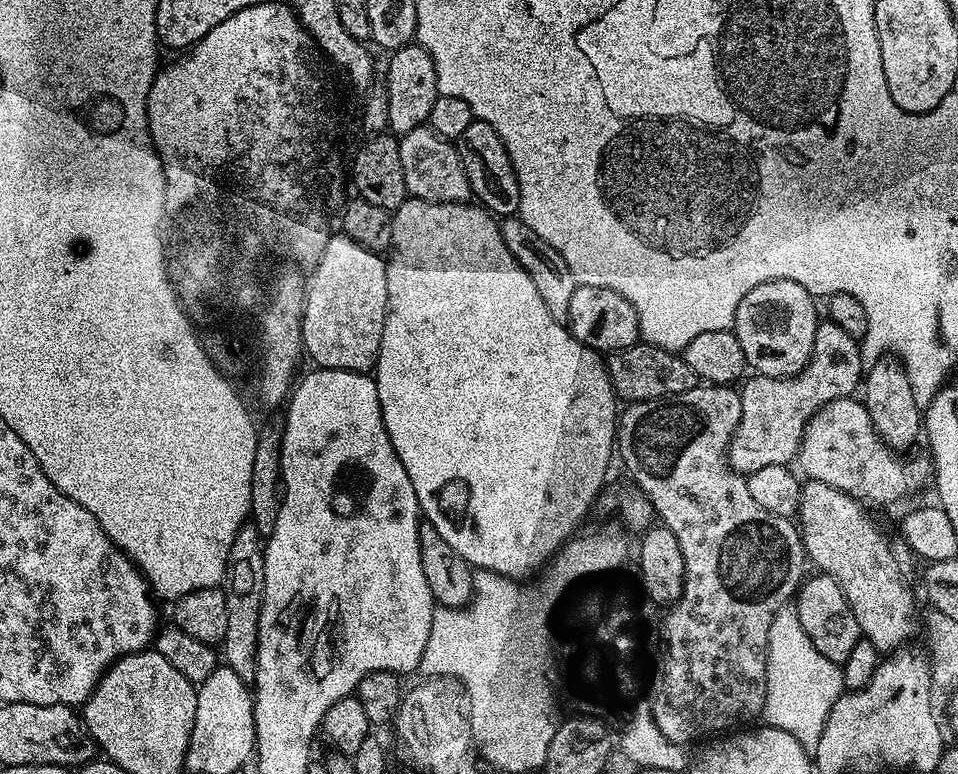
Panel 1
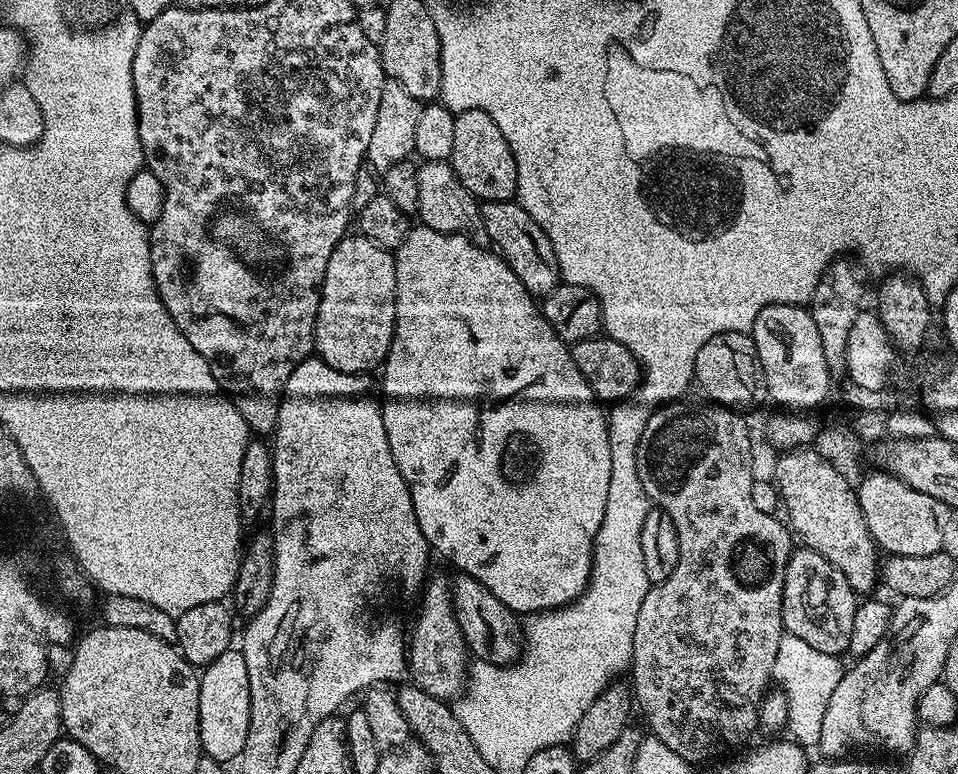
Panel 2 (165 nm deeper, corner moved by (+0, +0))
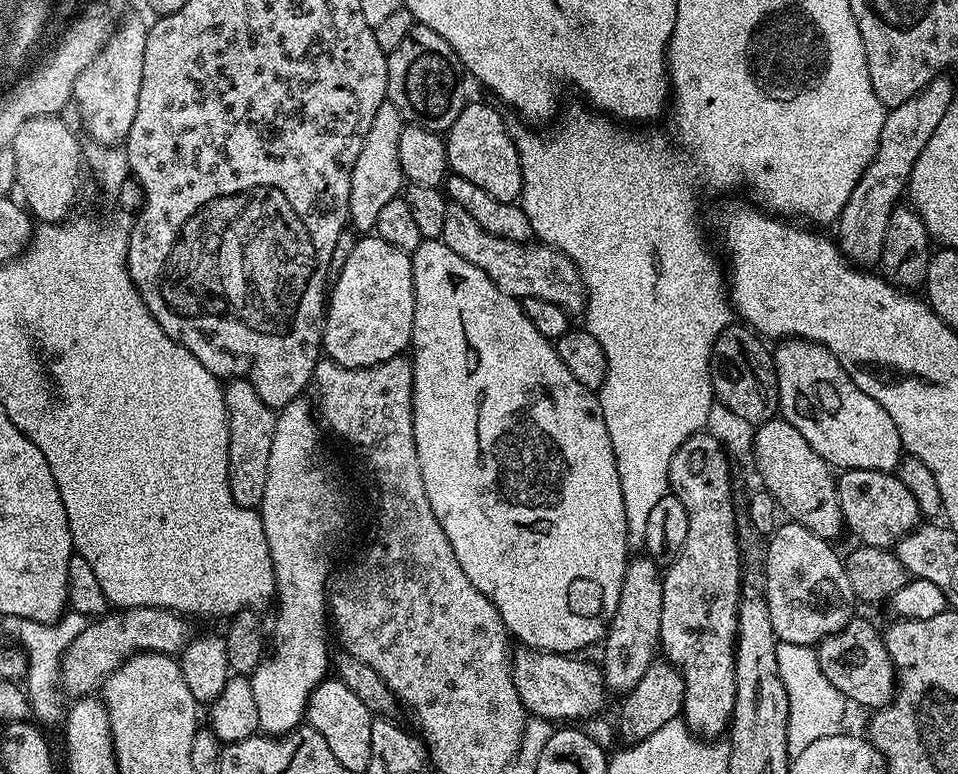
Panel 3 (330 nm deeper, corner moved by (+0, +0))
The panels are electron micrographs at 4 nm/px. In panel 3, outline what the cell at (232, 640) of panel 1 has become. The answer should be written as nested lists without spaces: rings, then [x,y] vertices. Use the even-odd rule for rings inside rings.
[[[245,380],[227,381],[224,401],[228,415],[230,442],[228,443],[228,481],[234,502],[243,508],[259,509],[262,493],[266,490],[266,470],[270,458],[270,442],[274,442],[277,413],[262,398],[250,382]]]

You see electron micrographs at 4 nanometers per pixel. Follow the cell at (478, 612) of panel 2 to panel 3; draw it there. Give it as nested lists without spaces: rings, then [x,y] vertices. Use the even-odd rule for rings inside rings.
[[[523,646],[517,649],[510,656],[514,686],[525,709],[535,717],[549,722],[584,722],[580,720],[598,715],[610,699],[603,671],[590,661],[576,660],[580,658],[562,652],[540,652]]]

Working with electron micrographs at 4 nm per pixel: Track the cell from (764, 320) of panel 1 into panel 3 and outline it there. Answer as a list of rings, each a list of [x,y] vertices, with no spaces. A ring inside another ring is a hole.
[[[784,338],[772,352],[772,365],[776,367],[776,381],[780,395],[779,415],[833,469],[882,470],[892,472],[902,459],[902,445],[898,426],[890,414],[862,394],[858,386],[842,370],[842,362],[826,350],[826,346],[812,340]]]

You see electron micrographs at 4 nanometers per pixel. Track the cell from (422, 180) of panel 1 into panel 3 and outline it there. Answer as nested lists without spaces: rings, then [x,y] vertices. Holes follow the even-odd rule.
[[[449,203],[446,210],[446,222],[442,225],[440,239],[454,254],[474,262],[482,274],[486,274],[499,286],[502,292],[517,298],[542,298],[562,306],[569,314],[583,313],[586,308],[586,293],[580,271],[565,252],[559,252],[549,244],[529,242],[519,244],[506,238],[492,236],[462,206]]]

